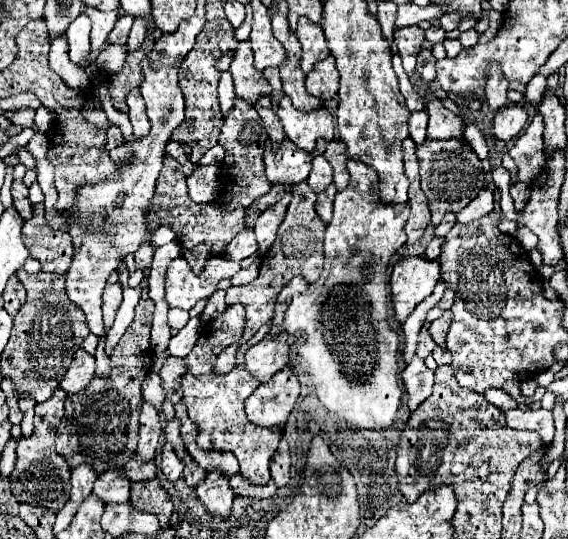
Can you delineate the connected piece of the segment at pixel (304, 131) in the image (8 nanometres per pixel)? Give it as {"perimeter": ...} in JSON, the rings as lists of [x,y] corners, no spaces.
{"perimeter":[[[283,97],[277,111],[287,137],[301,149],[313,153],[317,139],[331,141],[335,137],[333,117],[327,109],[303,113],[291,105],[289,97]]]}

